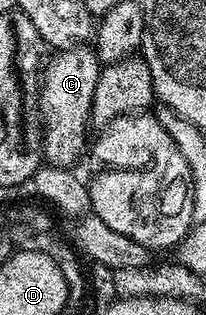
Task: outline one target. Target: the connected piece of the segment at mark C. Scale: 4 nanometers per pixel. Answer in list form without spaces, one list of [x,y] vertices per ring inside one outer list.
[[[88,45],[65,47],[53,55],[56,56],[53,59],[51,56],[43,68],[42,86],[38,92],[43,127],[42,155],[53,167],[75,168],[80,154],[83,151],[85,154],[86,144],[89,142],[88,131],[90,132],[94,89],[98,85],[102,64],[95,50]]]

